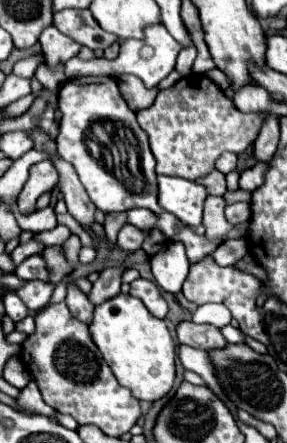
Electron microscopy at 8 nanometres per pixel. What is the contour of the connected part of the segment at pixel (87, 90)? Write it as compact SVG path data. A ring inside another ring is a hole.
M80 77L64 83L58 93L58 105L62 111L60 135L56 139L60 157L76 167L80 183L84 185L88 197L102 213L118 213L130 211L134 207L150 209L158 221L156 229L164 235L166 241L180 241L186 247L186 255L190 263L198 263L204 257L212 255L222 241L210 241L204 235L198 235L192 227L182 225L172 213L164 211L156 199L156 159L148 147L146 133L138 127L134 111L126 105L118 91L118 81L114 77ZM90 139L96 139L104 155L92 157ZM126 139L140 139L140 163L126 163Z

